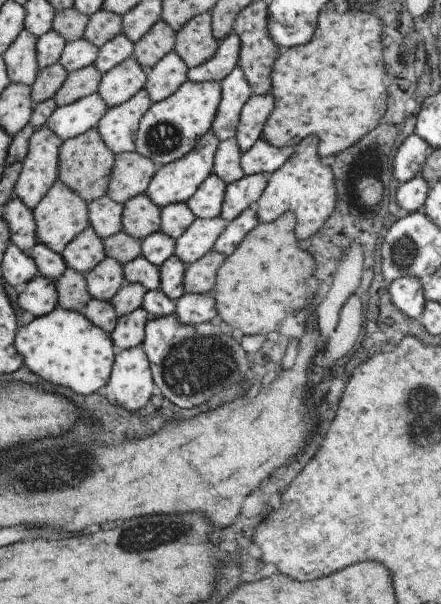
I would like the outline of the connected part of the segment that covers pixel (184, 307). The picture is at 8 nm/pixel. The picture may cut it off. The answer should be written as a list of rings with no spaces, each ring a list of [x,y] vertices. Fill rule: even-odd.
[[[212,292],[205,294],[185,293],[175,300],[174,313],[181,324],[197,326],[217,316]]]

